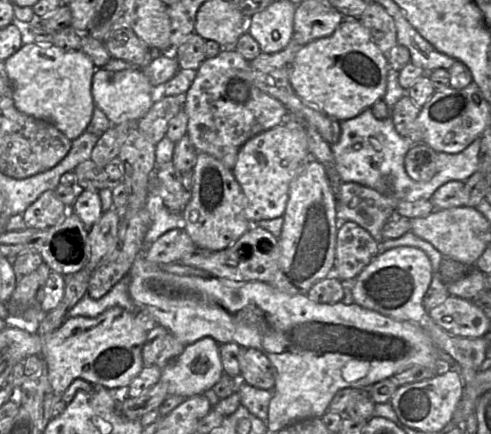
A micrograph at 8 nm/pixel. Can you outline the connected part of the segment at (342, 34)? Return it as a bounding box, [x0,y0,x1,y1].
[289,19,389,122]

